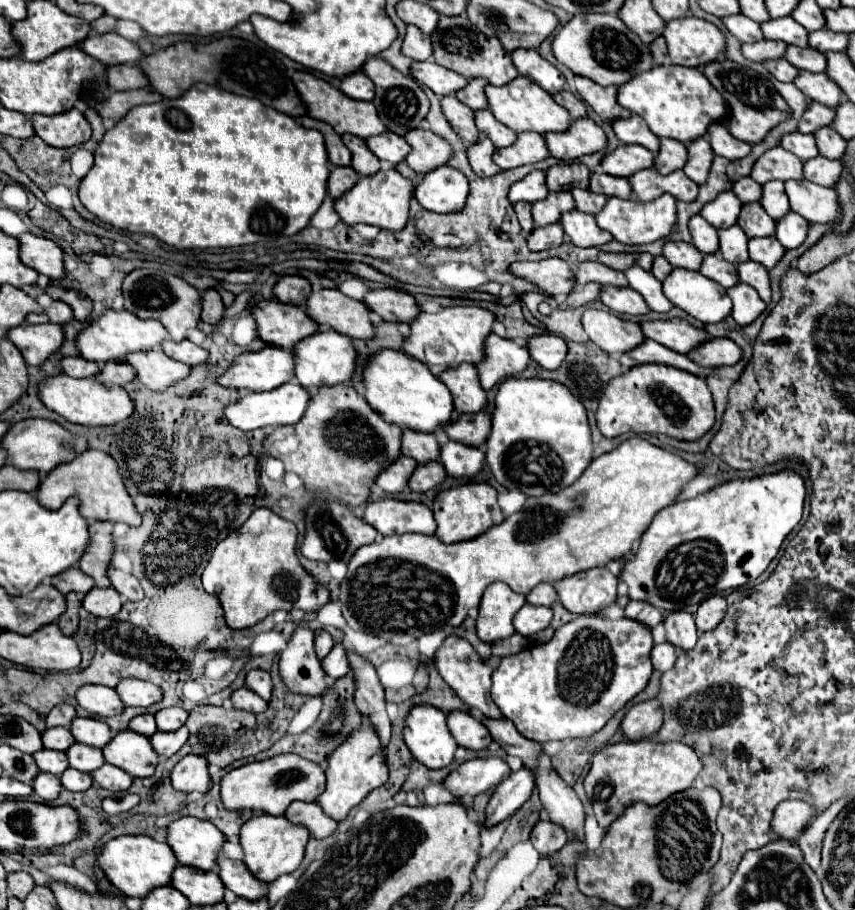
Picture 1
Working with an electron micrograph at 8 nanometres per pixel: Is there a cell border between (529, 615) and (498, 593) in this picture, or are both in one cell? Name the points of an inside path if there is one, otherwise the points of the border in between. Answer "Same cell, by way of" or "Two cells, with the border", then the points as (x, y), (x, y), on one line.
Two cells, with the border (516, 633), (513, 624), (515, 614), (517, 614), (517, 612), (519, 612), (519, 610), (521, 610), (521, 608), (527, 603)

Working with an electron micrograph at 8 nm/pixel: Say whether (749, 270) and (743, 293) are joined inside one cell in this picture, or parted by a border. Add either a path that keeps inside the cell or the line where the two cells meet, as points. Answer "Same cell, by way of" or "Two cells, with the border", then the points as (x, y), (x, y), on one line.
Two cells, with the border (740, 281), (750, 284), (753, 288), (755, 288), (755, 290), (759, 293), (761, 300), (764, 300), (767, 303)

